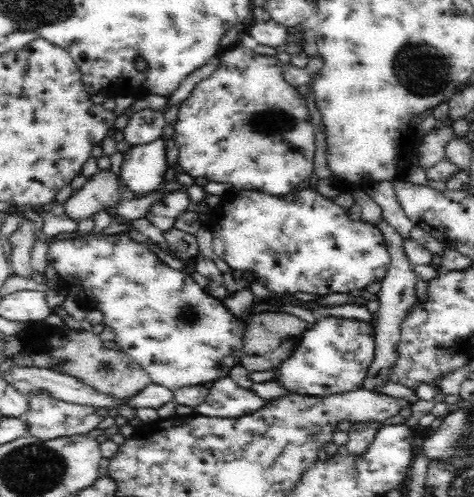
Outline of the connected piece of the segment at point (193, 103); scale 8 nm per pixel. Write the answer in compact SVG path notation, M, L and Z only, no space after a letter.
M237 41L221 49L215 60L217 67L215 70L202 81L198 82L188 97L181 101L178 105L177 118L173 123L173 139L178 149L177 165L183 168L183 172L191 177L200 177L207 182L218 182L218 184L230 184L233 190L255 190L262 191L274 196L281 196L290 192L298 182L310 177L313 170L313 156L315 151L315 134L313 124L310 124L308 114L308 102L305 97L300 96L296 88L290 86L283 77L284 65L280 63L274 56L260 55L242 45L241 41Z

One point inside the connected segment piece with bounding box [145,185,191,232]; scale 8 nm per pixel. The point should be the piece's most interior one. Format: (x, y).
(161, 213)

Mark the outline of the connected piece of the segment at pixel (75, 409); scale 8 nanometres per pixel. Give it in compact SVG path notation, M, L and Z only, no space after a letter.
M31 393L26 395L30 402L30 409L19 418L28 426L30 435L40 440L56 440L58 437L84 436L92 430L98 429L98 424L106 417L105 413L86 405L66 404L64 401L54 400L46 393Z

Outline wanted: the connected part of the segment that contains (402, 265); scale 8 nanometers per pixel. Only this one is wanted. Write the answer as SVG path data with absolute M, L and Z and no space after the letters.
M378 222L376 227L382 231L388 253L391 257L391 266L381 281L382 289L377 294L380 301L380 309L375 314L375 356L366 378L363 388L370 393L381 393L383 386L390 382L390 372L394 368L395 361L398 360L398 344L400 343L401 327L408 312L417 304L416 285L418 277L413 265L410 263L404 250L405 238L386 222Z

